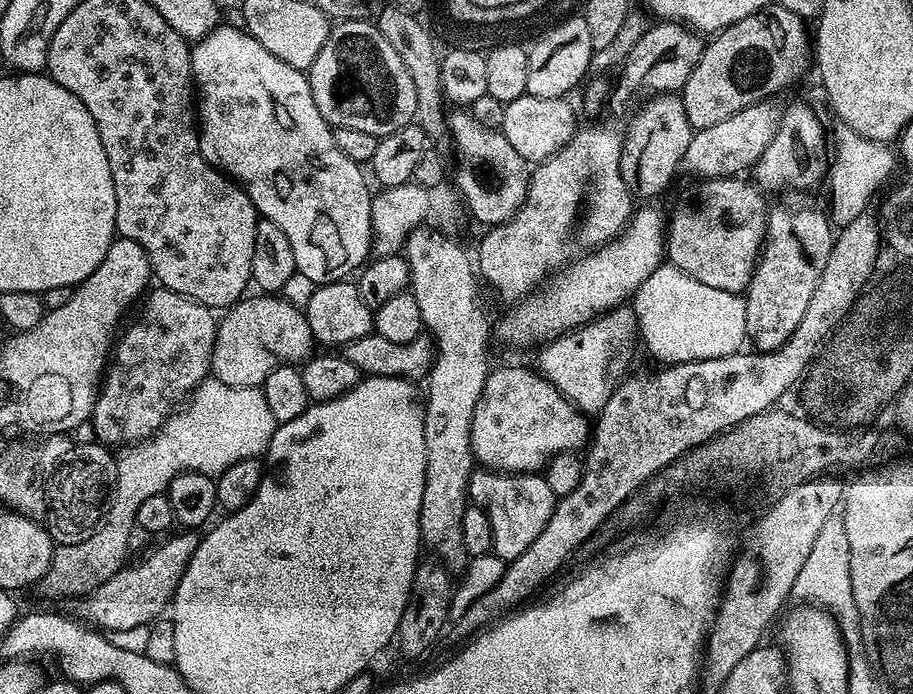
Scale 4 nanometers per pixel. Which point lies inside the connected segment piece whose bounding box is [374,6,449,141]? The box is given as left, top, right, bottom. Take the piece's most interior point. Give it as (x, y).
(413, 40)

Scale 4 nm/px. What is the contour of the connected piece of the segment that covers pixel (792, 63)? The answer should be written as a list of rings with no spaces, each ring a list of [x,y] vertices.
[[[774,2],[754,14],[750,18],[742,18],[742,22],[734,22],[711,37],[712,41],[704,44],[702,54],[690,70],[690,78],[686,78],[682,89],[682,99],[686,106],[686,118],[690,118],[693,129],[714,126],[730,118],[730,114],[738,114],[746,106],[756,104],[759,100],[775,97],[775,92],[792,84],[807,68],[810,68],[810,32],[804,29],[805,17],[791,13],[780,2]]]

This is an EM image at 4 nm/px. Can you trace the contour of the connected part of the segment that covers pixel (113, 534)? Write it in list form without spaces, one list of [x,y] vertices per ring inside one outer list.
[[[215,378],[203,380],[192,393],[190,402],[173,412],[168,421],[153,436],[141,440],[139,444],[127,445],[121,451],[124,453],[115,457],[115,485],[95,532],[76,545],[59,545],[55,549],[52,565],[38,583],[41,594],[48,600],[71,600],[71,602],[77,598],[89,596],[129,559],[127,556],[128,547],[132,544],[132,532],[137,531],[138,506],[142,506],[146,498],[154,498],[154,494],[159,492],[167,493],[168,484],[182,472],[201,472],[202,475],[215,478],[222,470],[226,470],[226,466],[234,466],[234,462],[242,462],[246,458],[263,457],[267,453],[268,443],[277,427],[274,414],[270,414],[270,406],[266,406],[266,398],[260,388],[226,386],[226,382]]]

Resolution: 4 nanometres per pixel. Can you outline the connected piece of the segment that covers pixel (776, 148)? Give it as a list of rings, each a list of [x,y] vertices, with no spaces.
[[[792,104],[780,114],[778,132],[762,154],[754,169],[754,180],[765,193],[785,190],[810,190],[825,179],[830,161],[830,140],[824,124],[808,104]]]

